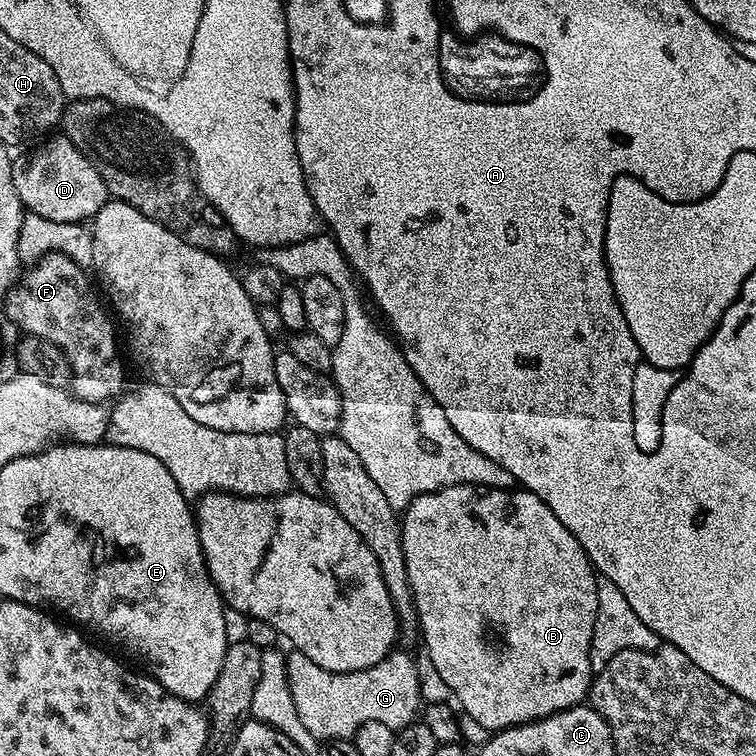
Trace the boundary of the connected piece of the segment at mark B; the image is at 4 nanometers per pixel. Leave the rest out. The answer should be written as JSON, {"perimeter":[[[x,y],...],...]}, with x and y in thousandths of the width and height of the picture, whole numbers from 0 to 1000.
{"perimeter":[[[602,640],[578,651],[565,651],[549,656],[540,671],[533,673],[529,694],[530,722],[536,730],[536,746],[540,755],[541,775],[545,778],[545,794],[550,799],[554,820],[554,840],[561,844],[561,857],[566,861],[566,873],[582,899],[603,919],[614,942],[635,963],[665,966],[683,963],[687,958],[705,958],[708,952],[720,952],[734,942],[747,942],[750,937],[771,933],[779,925],[786,890],[780,876],[780,854],[786,839],[786,817],[791,812],[791,771],[779,735],[770,728],[765,712],[733,685],[733,675],[717,664],[704,651],[692,648],[668,648],[664,646],[626,644],[623,640]]]}

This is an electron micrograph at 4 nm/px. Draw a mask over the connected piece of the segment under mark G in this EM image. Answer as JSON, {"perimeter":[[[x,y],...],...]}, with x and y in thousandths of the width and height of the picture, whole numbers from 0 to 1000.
{"perimeter":[[[385,861],[377,869],[380,901],[390,938],[405,966],[410,966],[421,981],[427,981],[470,975],[471,967],[487,954],[504,955],[521,966],[546,956],[558,934],[556,892],[549,876],[529,861],[519,861],[484,888],[452,890],[427,886],[398,862]]]}

